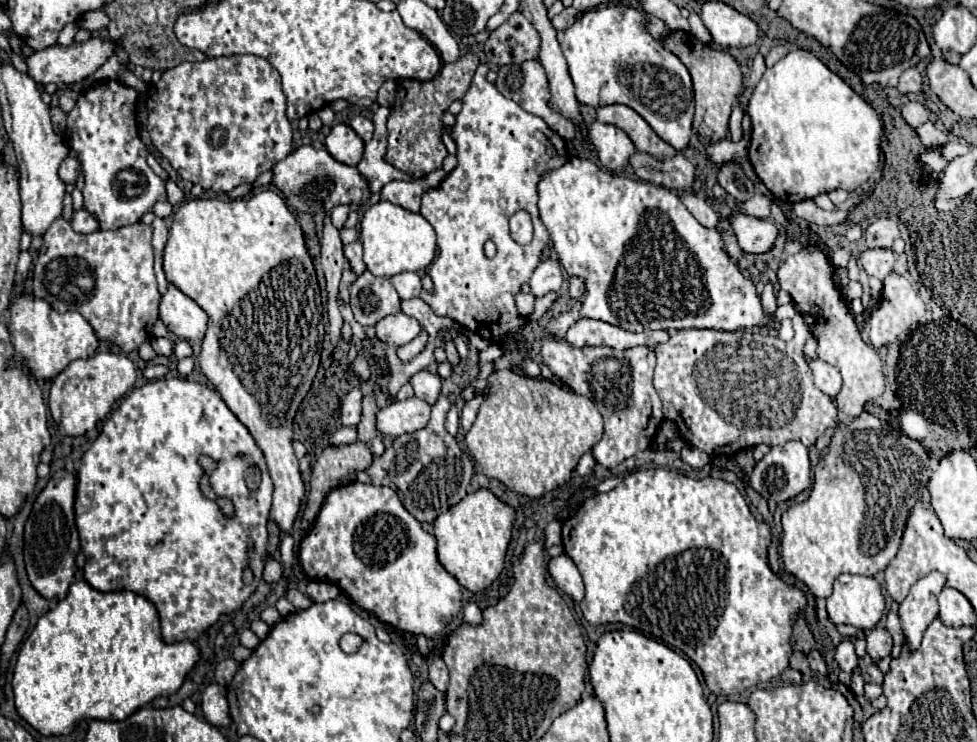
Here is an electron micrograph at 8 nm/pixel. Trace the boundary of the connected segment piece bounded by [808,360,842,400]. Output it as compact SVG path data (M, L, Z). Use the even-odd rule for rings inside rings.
M814 360L808 362L812 372L814 372L814 384L830 398L836 400L840 388L842 388L842 378L840 372L836 372L836 368L832 368L830 364L824 364L822 360Z

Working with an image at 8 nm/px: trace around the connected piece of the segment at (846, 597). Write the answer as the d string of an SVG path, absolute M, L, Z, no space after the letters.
M842 574L834 582L834 592L826 600L826 610L834 626L852 624L860 630L872 630L884 614L880 584L868 576Z

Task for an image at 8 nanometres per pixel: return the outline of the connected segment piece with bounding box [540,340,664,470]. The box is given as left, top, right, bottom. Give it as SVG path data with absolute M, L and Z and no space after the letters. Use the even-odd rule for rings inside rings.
M542 340L540 352L544 364L552 370L562 384L578 396L586 396L594 400L602 420L604 420L604 436L592 448L594 458L604 468L612 470L626 458L636 452L648 450L656 438L656 430L660 428L662 402L652 386L654 374L654 350L636 346L630 350L614 350L608 346L596 348L570 348L564 352L564 344L568 342L552 342Z

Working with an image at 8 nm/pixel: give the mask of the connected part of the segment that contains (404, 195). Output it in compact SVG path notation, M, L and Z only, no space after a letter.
M434 170L430 172L426 178L418 180L418 182L402 182L402 180L394 180L388 182L382 190L380 190L380 200L388 200L392 204L398 204L410 212L418 212L420 210L420 196L424 190L438 186L447 174L444 170Z

